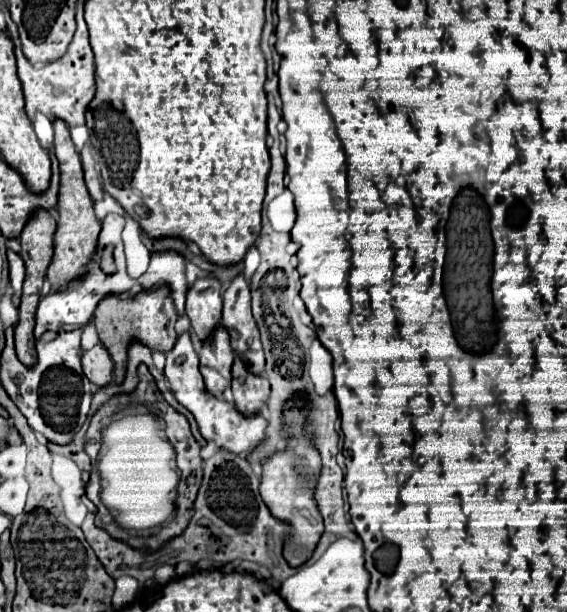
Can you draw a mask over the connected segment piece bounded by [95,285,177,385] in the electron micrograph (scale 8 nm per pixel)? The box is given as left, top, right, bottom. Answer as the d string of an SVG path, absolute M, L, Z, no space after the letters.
M165 285L155 291L143 291L133 299L121 299L117 295L109 295L97 305L95 327L99 333L101 345L107 349L109 357L115 363L115 381L119 385L125 379L129 345L133 341L139 341L139 343L147 345L151 351L161 351L161 353L171 351L171 347L175 345L175 339L177 339L175 321L177 321L177 313L175 313L169 289Z

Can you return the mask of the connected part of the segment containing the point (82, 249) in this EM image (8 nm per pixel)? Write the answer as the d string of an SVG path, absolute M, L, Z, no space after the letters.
M59 119L53 123L53 127L55 127L55 155L61 167L61 189L59 189L59 203L57 203L59 225L55 231L55 253L47 271L47 279L51 283L51 291L61 291L71 283L71 279L83 277L87 273L87 263L93 259L97 249L97 235L101 231L101 225L95 219L93 201L83 181L81 159L79 159L79 153L75 151L69 129Z

